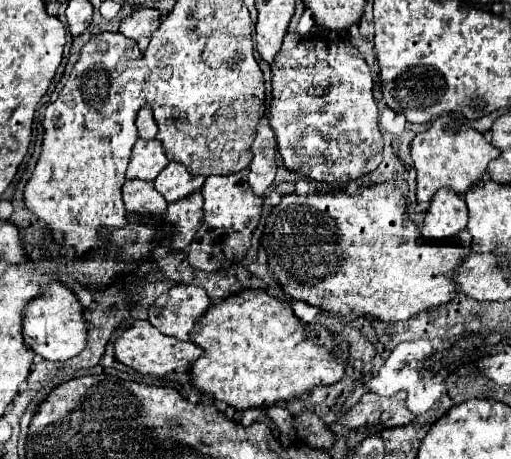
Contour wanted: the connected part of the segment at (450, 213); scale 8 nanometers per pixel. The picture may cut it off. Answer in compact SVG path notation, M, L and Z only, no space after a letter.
M441 189L427 209L421 235L431 243L451 243L467 227L467 207L461 195Z

